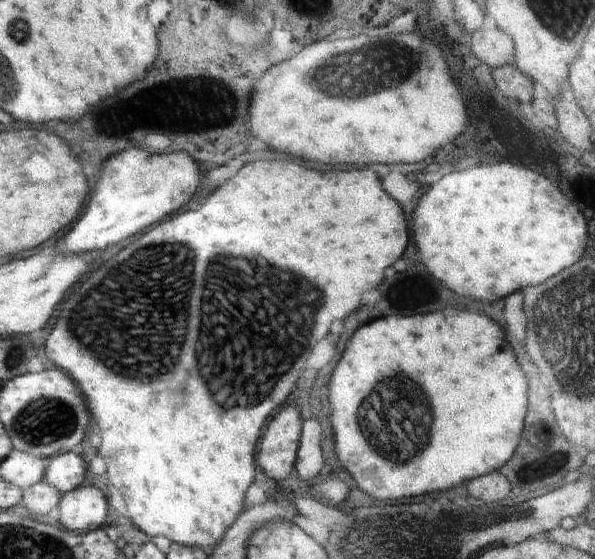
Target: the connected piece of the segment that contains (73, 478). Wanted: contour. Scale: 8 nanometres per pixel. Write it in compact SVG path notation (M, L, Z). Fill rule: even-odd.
M66 452L48 460L44 473L44 481L61 494L76 489L85 481L84 475L88 466L84 456L74 452Z

